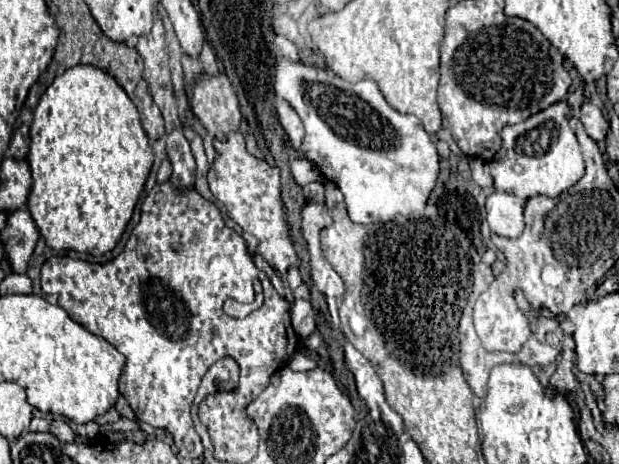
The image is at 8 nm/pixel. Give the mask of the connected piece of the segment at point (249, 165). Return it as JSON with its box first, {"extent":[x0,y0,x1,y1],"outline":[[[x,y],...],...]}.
{"extent":[209,132,295,276],"outline":[[[241,132],[227,134],[227,140],[213,140],[217,158],[209,170],[209,188],[219,202],[225,204],[227,214],[245,232],[251,232],[259,244],[257,252],[283,276],[291,264],[295,264],[295,250],[291,248],[285,212],[279,192],[279,170],[271,168],[267,162],[257,160],[245,150],[245,138]]]}

